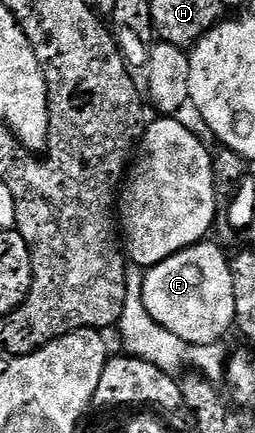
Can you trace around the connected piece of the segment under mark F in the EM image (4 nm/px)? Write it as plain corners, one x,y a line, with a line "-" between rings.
202,240
195,246
189,246
177,254
172,254
158,266
148,267
144,271
142,300
151,320
158,326
167,328
167,332
179,336
179,340
190,342
192,346
206,346
221,342
224,339
224,334
229,329
232,331
237,321
233,268
230,259
228,257
225,259
225,254
226,251
215,242

